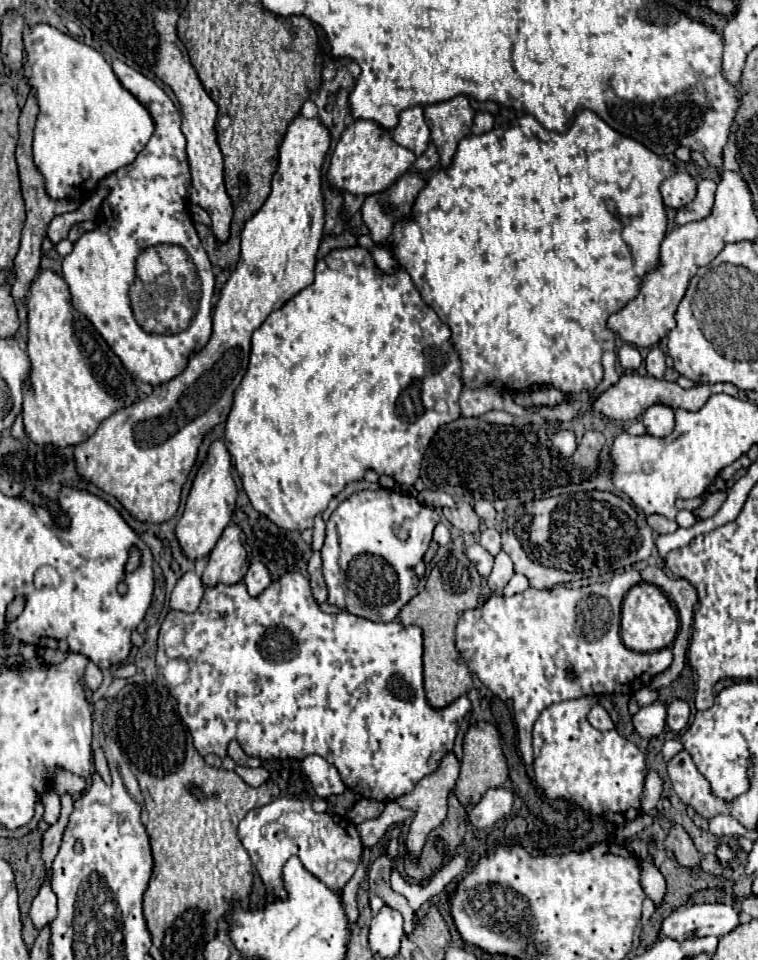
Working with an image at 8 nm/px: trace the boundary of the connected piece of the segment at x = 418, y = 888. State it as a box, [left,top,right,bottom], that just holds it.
[391,856,465,912]

